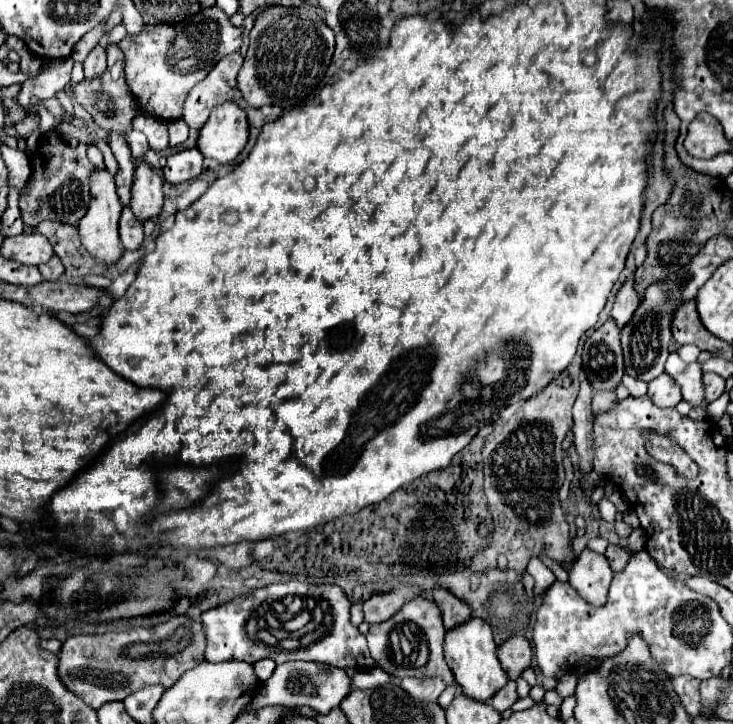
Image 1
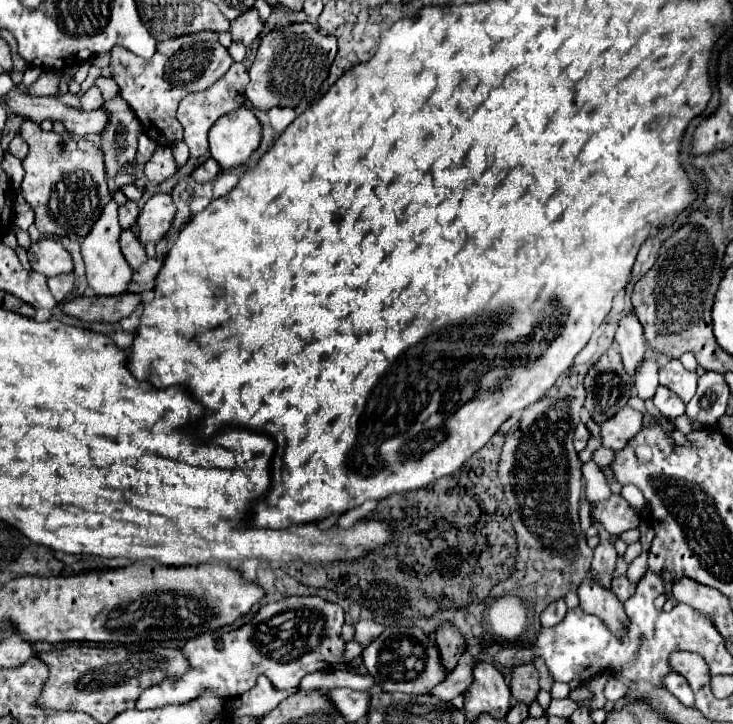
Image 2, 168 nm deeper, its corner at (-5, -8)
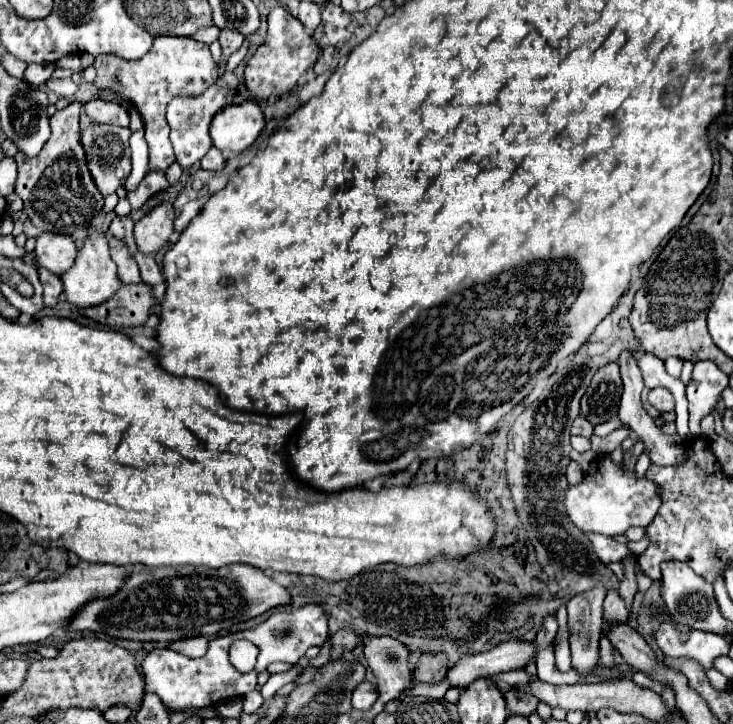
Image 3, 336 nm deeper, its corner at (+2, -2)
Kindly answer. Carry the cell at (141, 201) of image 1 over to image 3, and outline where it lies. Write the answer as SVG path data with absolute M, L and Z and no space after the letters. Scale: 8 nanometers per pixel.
M162 202L156 208L152 208L134 226L134 238L136 238L138 248L144 254L154 256L174 232L172 222L174 222L174 210L170 202Z

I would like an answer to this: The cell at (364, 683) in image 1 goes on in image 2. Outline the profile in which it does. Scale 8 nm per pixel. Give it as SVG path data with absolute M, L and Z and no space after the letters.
M321 670L321 672L313 672L303 676L301 686L303 690L313 690L313 688L325 688L325 690L333 690L333 688L355 688L355 690L373 690L375 682L371 680L369 674L359 676L359 674L351 674L347 670Z

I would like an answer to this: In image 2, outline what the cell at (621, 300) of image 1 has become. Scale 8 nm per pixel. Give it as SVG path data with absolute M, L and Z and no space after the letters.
M633 312L621 320L619 330L615 334L615 344L619 348L627 374L633 378L637 368L643 364L645 352L647 352L645 338L643 338L643 326L639 324L639 320L635 320Z

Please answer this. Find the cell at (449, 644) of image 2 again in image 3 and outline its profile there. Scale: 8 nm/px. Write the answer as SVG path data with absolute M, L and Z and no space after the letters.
M424 652L420 654L414 670L416 682L432 682L438 684L444 680L444 674L448 672L448 658L444 652Z

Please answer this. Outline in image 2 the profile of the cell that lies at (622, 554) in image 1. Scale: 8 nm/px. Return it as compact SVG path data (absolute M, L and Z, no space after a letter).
M619 576L619 578L615 578L615 580L613 580L611 590L613 590L613 594L615 594L621 602L625 602L631 594L635 594L635 584L633 584L633 582L629 582L629 578L627 578L627 576Z

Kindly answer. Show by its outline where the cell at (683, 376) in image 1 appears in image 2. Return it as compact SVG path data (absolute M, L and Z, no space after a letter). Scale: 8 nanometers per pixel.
M669 360L659 368L659 384L673 390L683 402L689 402L697 390L697 374L685 370L679 360Z

